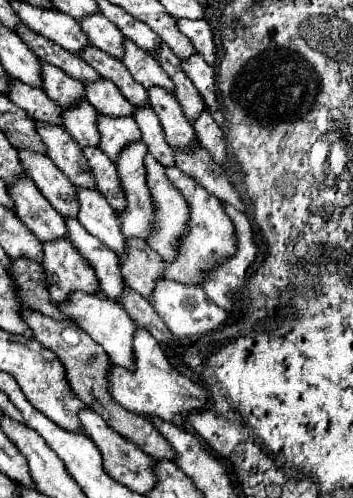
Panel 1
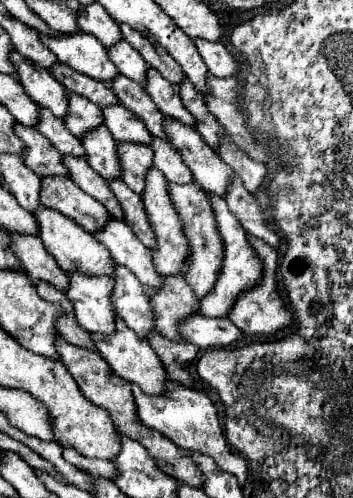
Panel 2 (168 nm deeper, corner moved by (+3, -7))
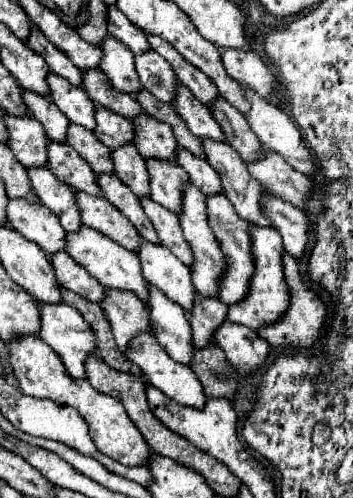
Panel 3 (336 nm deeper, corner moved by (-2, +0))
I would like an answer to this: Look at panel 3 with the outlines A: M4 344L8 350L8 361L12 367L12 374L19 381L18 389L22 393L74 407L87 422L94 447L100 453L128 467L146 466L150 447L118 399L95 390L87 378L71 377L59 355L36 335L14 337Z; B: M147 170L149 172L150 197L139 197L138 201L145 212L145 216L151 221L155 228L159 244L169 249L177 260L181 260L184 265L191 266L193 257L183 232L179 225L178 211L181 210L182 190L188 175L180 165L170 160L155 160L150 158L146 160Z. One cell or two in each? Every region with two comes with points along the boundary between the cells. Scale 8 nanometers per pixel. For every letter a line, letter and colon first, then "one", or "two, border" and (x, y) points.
A: one
B: two, border (149, 197), (163, 206), (177, 214)

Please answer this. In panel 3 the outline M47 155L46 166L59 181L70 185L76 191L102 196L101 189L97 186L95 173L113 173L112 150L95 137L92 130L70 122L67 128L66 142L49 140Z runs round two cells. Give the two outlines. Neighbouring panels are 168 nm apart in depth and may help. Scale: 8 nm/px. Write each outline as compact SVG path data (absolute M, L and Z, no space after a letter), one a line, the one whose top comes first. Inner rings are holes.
M70 122L66 142L81 155L94 173L113 173L112 150L95 137L92 130Z
M49 140L47 155L46 166L59 181L70 185L76 191L102 196L93 169L67 142Z

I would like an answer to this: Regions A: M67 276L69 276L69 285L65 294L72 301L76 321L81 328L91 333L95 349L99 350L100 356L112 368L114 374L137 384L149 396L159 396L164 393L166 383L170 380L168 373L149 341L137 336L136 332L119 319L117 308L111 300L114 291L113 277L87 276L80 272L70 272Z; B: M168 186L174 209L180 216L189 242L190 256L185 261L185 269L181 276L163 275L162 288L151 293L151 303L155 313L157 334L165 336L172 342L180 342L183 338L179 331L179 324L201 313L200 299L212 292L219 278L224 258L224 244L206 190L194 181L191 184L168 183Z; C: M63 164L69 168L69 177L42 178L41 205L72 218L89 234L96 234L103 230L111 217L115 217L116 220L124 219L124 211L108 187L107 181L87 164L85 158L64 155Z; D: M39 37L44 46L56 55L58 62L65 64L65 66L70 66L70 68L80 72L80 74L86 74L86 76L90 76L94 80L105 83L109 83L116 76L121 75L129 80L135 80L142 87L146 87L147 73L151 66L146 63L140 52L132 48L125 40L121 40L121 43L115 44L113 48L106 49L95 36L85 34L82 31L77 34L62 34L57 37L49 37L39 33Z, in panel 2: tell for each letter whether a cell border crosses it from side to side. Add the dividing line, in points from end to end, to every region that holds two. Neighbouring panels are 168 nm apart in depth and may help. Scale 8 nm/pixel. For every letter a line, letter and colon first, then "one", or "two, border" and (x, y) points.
A: two, border (118, 319), (115, 321), (116, 325), (112, 333), (91, 333)
B: two, border (180, 277), (186, 281), (200, 298)
C: two, border (68, 177), (82, 190), (99, 201), (111, 216)
D: two, border (108, 49), (107, 55), (120, 74)

